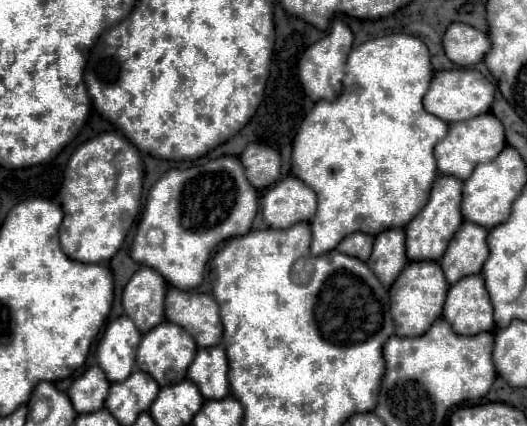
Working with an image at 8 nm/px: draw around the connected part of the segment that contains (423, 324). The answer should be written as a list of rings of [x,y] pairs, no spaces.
[[[411,261],[389,289],[389,299],[391,299],[389,311],[391,311],[391,317],[395,323],[395,333],[399,337],[423,335],[431,327],[431,323],[441,317],[447,289],[449,289],[449,285],[445,281],[445,275],[441,275],[439,263]]]

